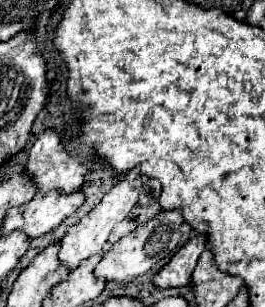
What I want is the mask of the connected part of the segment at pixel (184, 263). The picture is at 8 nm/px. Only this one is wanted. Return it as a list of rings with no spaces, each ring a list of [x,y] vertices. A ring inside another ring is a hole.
[[[197,235],[189,239],[173,257],[171,261],[161,267],[159,273],[153,275],[153,285],[157,289],[169,289],[169,287],[185,287],[191,283],[193,269],[197,265],[199,255],[207,247],[207,239],[203,235]]]

